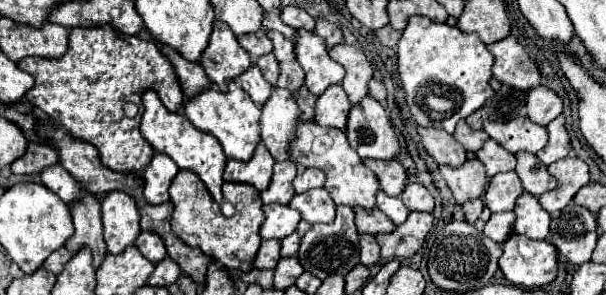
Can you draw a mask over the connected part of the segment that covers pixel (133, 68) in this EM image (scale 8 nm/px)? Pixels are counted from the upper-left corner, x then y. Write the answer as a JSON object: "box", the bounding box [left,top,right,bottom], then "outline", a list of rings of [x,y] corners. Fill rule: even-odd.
{"box":[17,25,183,173],"outline":[[[107,25],[105,27],[75,27],[71,29],[71,35],[69,35],[69,51],[61,59],[25,57],[17,63],[17,67],[35,77],[35,87],[27,93],[27,101],[39,107],[57,127],[63,127],[71,137],[93,143],[105,167],[113,171],[123,171],[123,173],[143,171],[155,153],[153,147],[139,133],[141,117],[137,115],[139,106],[136,103],[141,103],[141,91],[153,89],[163,101],[163,105],[171,111],[177,111],[183,105],[183,91],[175,75],[175,69],[171,61],[157,49],[157,45],[137,35],[129,35],[129,37],[121,35],[119,31]]]}

